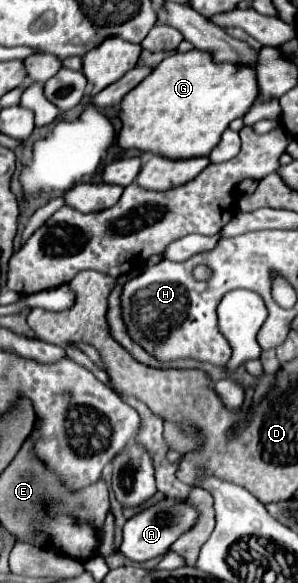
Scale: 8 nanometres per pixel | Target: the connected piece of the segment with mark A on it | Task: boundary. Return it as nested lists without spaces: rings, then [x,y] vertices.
[[[165,499],[153,507],[149,507],[147,511],[141,511],[139,515],[135,515],[133,519],[129,519],[123,527],[123,543],[121,543],[121,553],[135,561],[135,563],[143,563],[149,561],[153,557],[165,555],[169,551],[169,547],[177,541],[177,537],[181,533],[185,533],[193,521],[197,519],[195,509],[189,509],[189,505],[185,501],[175,501],[175,499]]]

